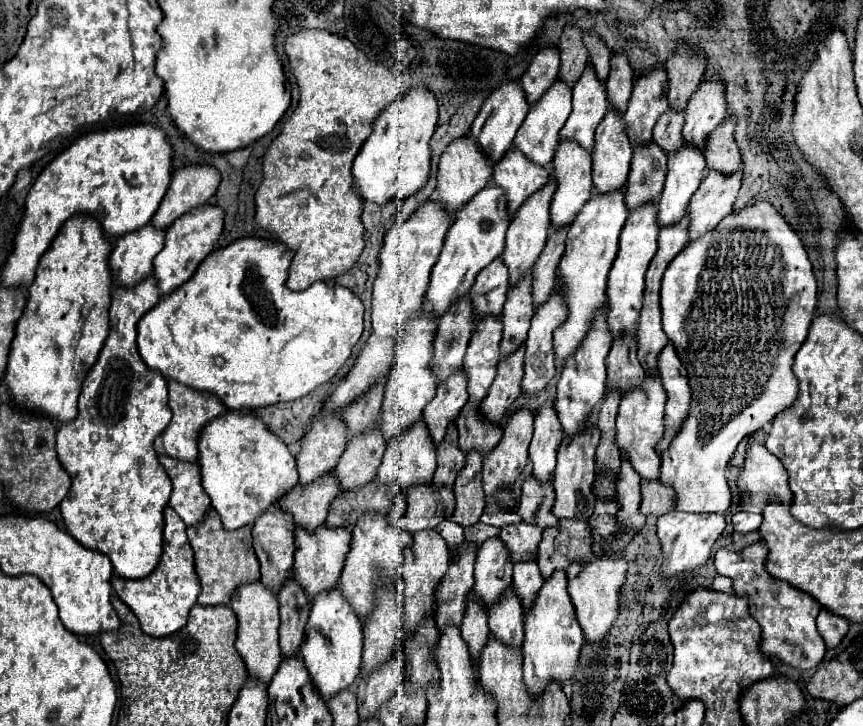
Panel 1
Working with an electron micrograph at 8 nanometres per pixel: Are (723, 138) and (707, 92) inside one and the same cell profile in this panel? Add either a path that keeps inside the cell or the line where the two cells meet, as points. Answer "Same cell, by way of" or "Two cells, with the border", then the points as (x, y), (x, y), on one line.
Two cells, with the border (704, 151), (707, 136), (716, 127), (719, 127), (719, 124), (722, 124), (728, 115)

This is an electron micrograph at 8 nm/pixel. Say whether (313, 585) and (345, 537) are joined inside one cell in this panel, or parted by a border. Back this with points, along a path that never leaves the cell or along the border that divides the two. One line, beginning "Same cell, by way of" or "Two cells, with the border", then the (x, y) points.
Same cell, by way of (326, 583)

